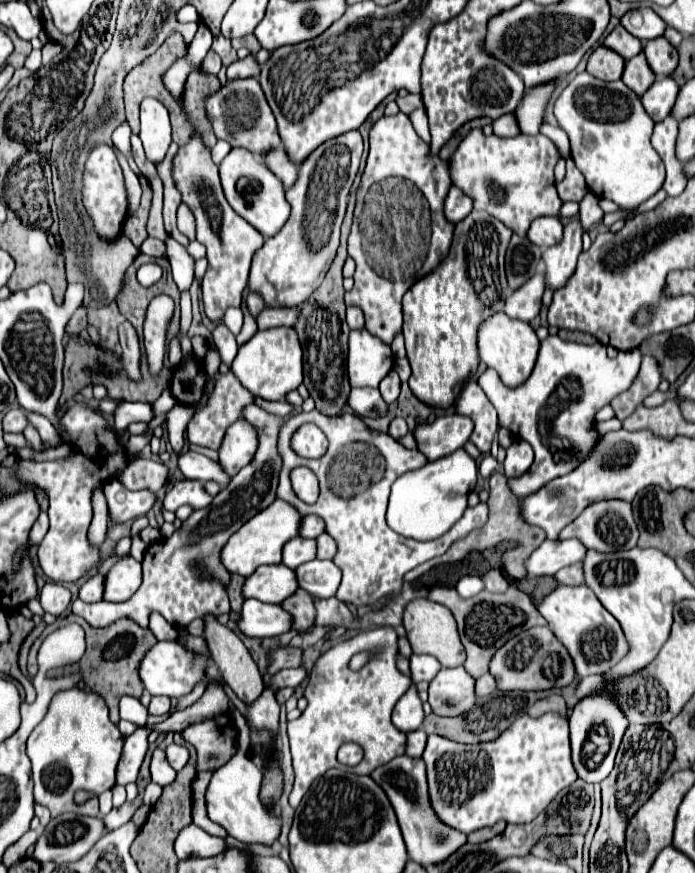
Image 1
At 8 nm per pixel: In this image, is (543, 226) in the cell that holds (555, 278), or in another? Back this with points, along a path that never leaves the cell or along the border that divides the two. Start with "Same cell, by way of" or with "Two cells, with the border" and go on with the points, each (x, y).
Two cells, with the border (542, 249), (553, 247), (554, 245), (560, 243), (560, 241), (563, 239), (564, 226)

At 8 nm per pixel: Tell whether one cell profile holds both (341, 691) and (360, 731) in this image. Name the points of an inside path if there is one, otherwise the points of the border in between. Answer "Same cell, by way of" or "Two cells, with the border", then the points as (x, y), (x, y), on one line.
Same cell, by way of (351, 707)

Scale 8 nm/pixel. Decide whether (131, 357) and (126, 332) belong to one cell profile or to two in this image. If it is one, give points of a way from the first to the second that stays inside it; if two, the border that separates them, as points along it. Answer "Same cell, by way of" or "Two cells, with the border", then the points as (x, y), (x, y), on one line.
Same cell, by way of (133, 346)

